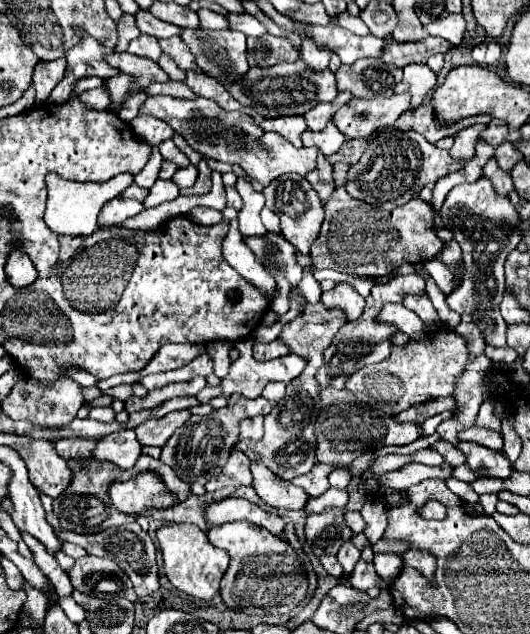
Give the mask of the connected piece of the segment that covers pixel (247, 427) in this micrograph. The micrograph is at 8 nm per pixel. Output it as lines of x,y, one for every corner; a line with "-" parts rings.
264,417
240,421
240,439
260,439
264,435
262,421
264,421

